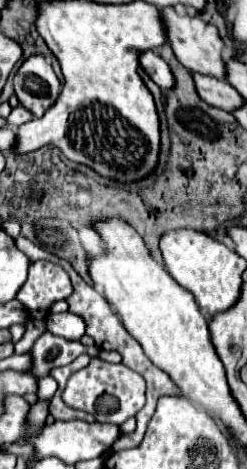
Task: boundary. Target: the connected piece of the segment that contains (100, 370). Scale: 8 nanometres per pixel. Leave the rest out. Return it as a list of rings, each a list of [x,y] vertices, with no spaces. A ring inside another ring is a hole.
[[[95,357],[85,369],[77,371],[69,379],[67,389],[63,393],[63,401],[67,405],[71,405],[73,409],[81,409],[81,411],[91,413],[95,417],[95,421],[99,421],[99,423],[121,425],[129,417],[137,415],[137,411],[143,409],[143,405],[145,405],[145,379],[139,373],[125,367],[123,363],[115,365],[115,363],[107,363],[99,357]]]

